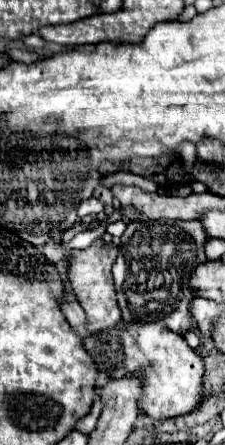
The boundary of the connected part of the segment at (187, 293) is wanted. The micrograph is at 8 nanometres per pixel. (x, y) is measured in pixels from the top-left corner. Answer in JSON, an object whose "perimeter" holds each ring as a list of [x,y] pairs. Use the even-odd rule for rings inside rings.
{"perimeter":[[[150,220],[130,222],[120,238],[120,254],[114,262],[112,274],[116,282],[118,306],[122,310],[122,322],[154,322],[160,320],[168,330],[184,336],[196,330],[196,318],[190,312],[194,292],[190,290],[190,278],[198,264],[186,264],[190,254],[206,254],[204,244],[208,234],[200,220]]]}

